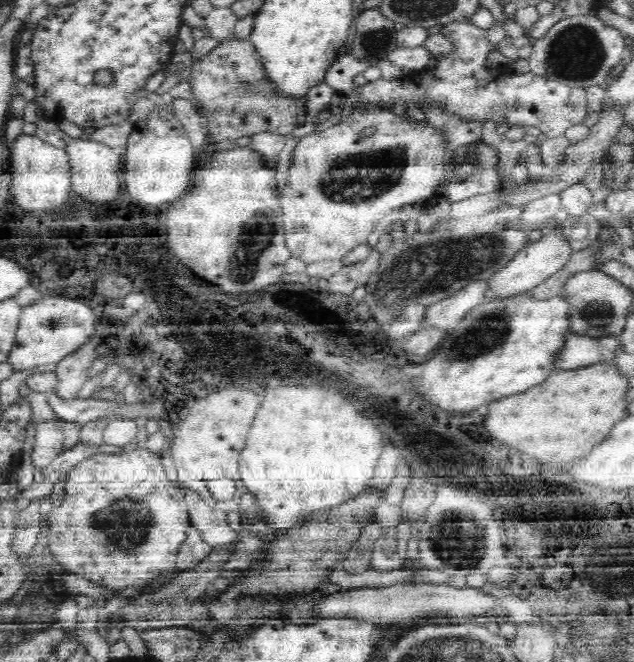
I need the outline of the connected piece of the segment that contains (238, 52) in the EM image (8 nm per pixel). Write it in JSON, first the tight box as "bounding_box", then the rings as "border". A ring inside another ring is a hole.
{"bounding_box":[188,37,307,140],"border":[[[230,37],[224,40],[204,58],[198,60],[192,66],[191,71],[188,82],[192,86],[194,96],[204,106],[204,115],[208,119],[206,132],[210,132],[214,140],[233,139],[262,131],[288,135],[297,126],[302,126],[304,123],[307,115],[306,97],[297,101],[290,101],[287,98],[274,95],[270,85],[264,81],[260,54],[249,37]]]}

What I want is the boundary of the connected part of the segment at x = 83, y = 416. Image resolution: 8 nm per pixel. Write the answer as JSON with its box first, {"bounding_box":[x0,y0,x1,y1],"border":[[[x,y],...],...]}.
{"bounding_box":[45,390,150,424],"border":[[[56,390],[45,394],[47,401],[54,414],[64,421],[78,422],[85,424],[88,421],[96,420],[100,416],[132,417],[136,418],[138,414],[149,417],[150,412],[143,403],[139,402],[135,406],[115,404],[108,400],[92,400],[78,398],[64,398],[56,394]]]}

